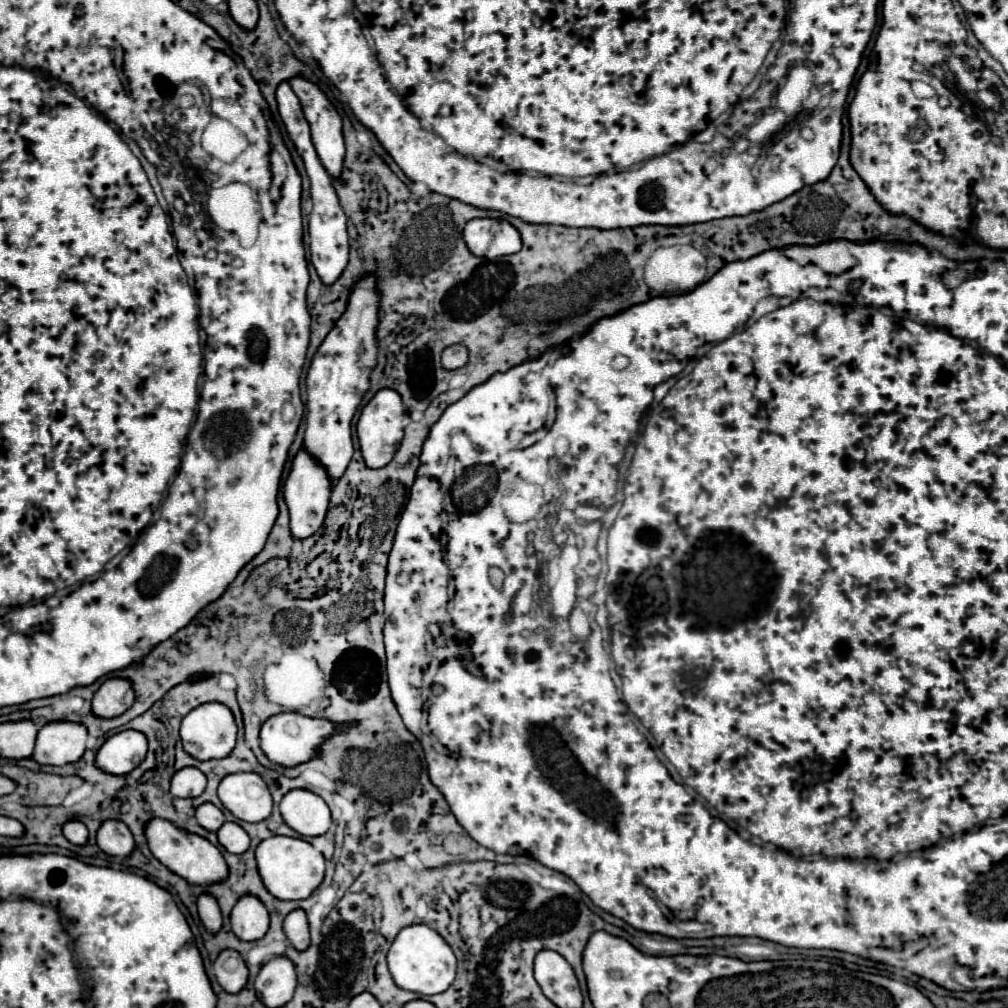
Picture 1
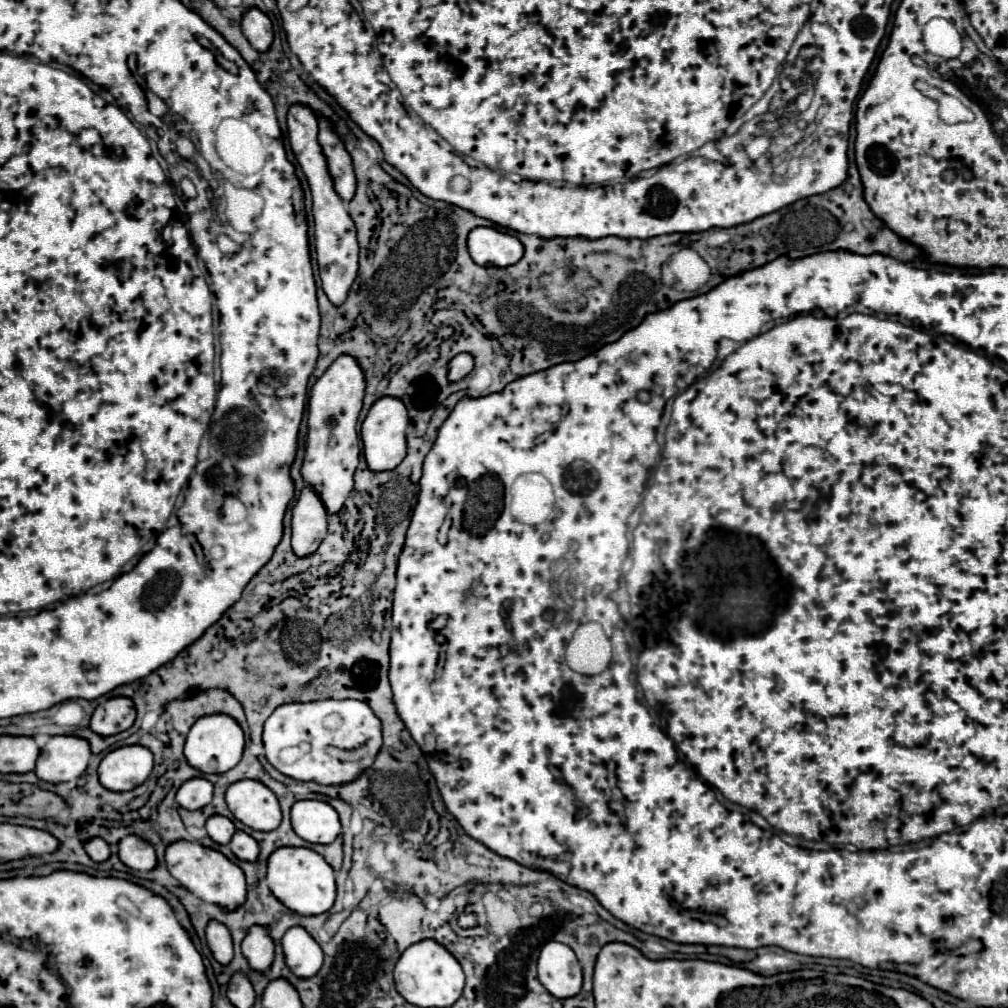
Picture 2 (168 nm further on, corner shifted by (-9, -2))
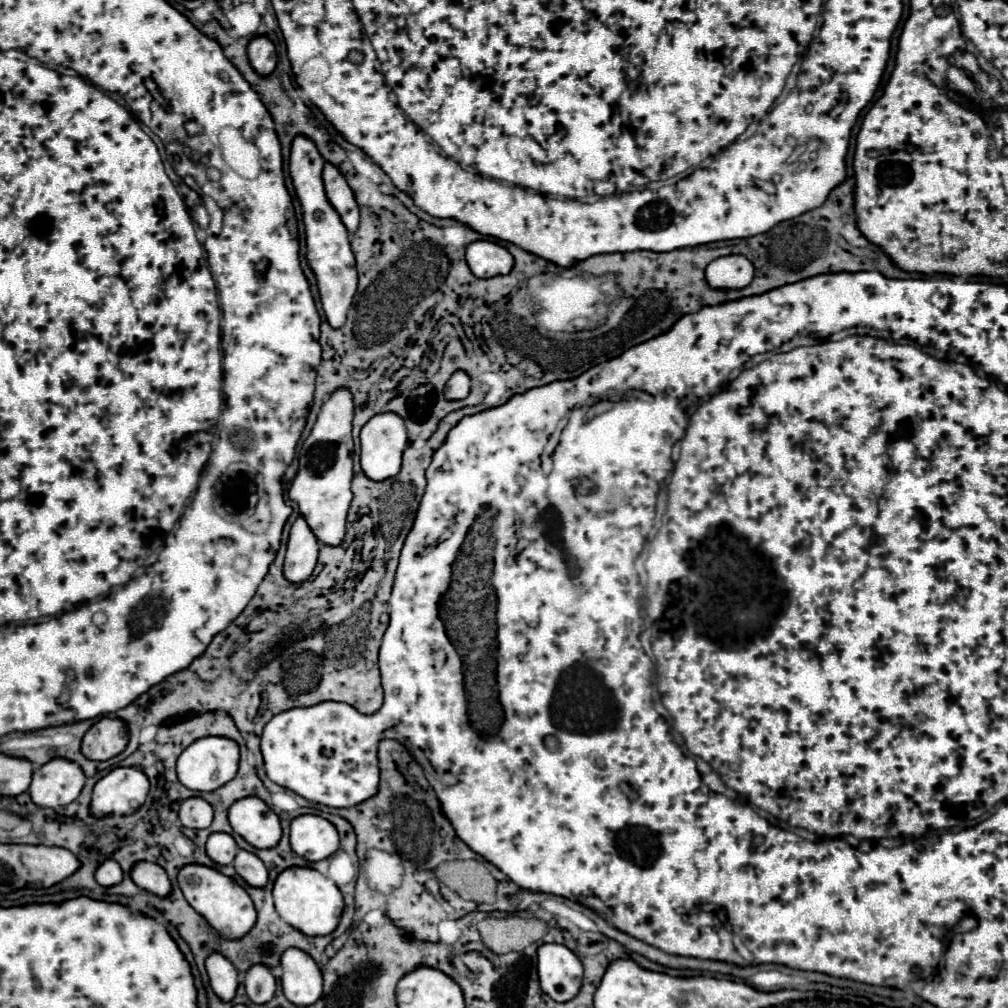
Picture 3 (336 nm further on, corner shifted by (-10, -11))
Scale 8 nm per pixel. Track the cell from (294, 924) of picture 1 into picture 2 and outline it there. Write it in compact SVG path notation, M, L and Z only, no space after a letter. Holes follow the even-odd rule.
M292 927L282 937L284 961L288 969L302 979L314 977L322 967L322 949L302 927Z

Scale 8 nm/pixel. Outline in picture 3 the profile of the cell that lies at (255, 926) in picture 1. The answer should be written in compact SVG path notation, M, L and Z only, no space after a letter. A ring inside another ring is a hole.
M253 964L245 972L243 984L245 984L247 996L257 1004L269 1002L275 992L275 976L271 974L271 968L267 964Z

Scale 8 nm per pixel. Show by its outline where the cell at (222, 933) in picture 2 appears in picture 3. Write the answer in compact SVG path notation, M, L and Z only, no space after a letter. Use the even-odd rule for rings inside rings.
M211 952L205 962L205 968L215 994L225 1002L233 1000L239 984L239 972L235 970L235 966L221 952Z

